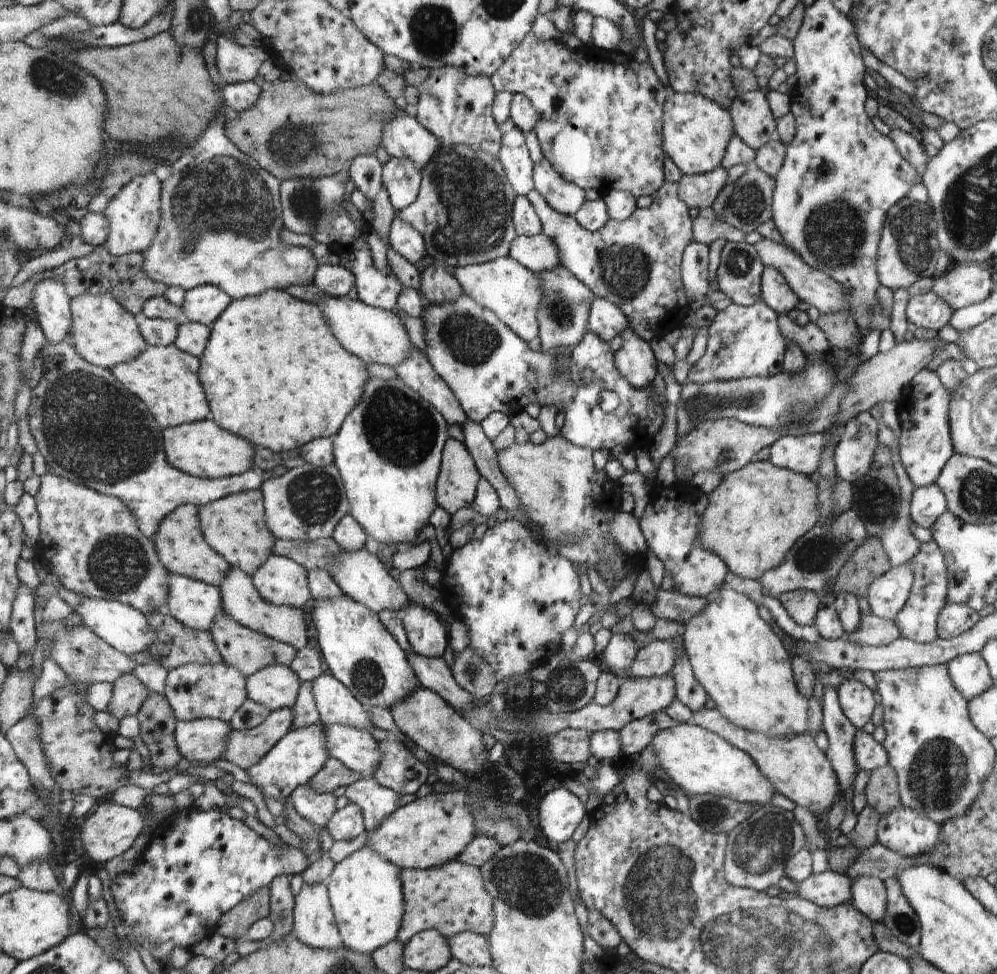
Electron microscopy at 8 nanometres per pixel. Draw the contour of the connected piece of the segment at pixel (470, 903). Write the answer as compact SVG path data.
M459 858L429 869L404 869L400 872L404 888L404 920L397 939L408 943L416 934L426 929L439 930L451 940L463 932L484 935L493 930L495 922L494 900L484 886L479 867L468 866Z

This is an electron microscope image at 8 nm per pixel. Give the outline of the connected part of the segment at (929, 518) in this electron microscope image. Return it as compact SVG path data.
M937 483L915 488L910 500L911 520L924 528L930 529L947 511L947 499Z

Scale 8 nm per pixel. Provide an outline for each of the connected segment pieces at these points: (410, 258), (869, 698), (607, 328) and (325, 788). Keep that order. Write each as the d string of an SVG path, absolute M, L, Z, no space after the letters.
M393 217L387 240L390 248L402 255L410 264L415 265L418 260L427 257L426 242L421 234L399 217Z
M847 679L837 688L838 702L846 718L858 729L870 722L870 714L874 710L874 693L862 682Z
M600 297L593 298L587 324L588 331L595 332L609 344L615 336L624 332L629 323L619 305Z
M331 757L326 766L307 783L315 793L330 793L339 786L348 786L362 778L358 772L351 771L343 762Z

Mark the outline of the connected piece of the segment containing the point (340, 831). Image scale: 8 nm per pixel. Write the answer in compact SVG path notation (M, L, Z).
M354 803L337 810L328 822L326 829L334 841L347 841L366 832L362 810Z

